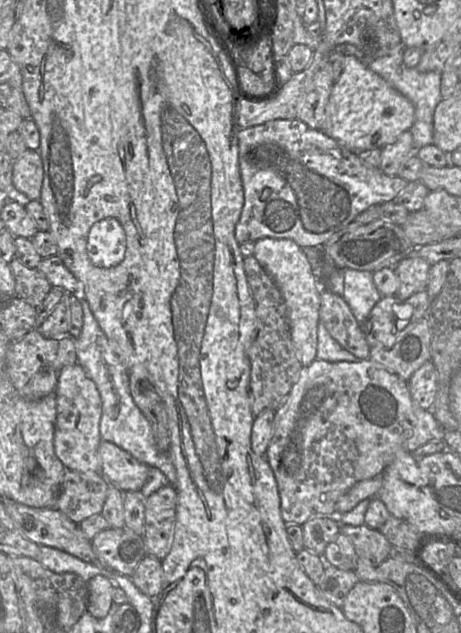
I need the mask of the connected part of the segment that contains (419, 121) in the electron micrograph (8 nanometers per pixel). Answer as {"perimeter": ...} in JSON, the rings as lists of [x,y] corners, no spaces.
{"perimeter":[[[345,43],[336,47],[335,51],[341,52],[344,56],[351,55],[358,58],[372,72],[381,77],[394,89],[406,97],[414,106],[415,121],[411,129],[414,138],[415,150],[427,145],[433,145],[433,121],[434,112],[441,102],[441,74],[438,72],[420,72],[416,68],[409,68],[403,63],[402,51],[393,51],[390,54],[377,59],[369,59],[356,46]]]}

